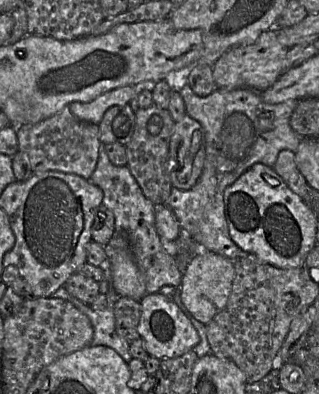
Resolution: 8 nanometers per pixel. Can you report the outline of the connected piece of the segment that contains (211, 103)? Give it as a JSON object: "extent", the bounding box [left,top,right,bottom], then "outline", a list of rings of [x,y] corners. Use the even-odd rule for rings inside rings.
{"extent":[164,84,303,261],"outline":[[[189,84],[185,85],[179,93],[184,100],[187,115],[198,121],[203,127],[206,156],[204,168],[197,183],[189,190],[173,187],[164,205],[174,212],[182,232],[190,236],[199,250],[217,253],[232,261],[246,257],[249,253],[242,250],[229,234],[224,208],[225,190],[254,164],[262,163],[273,168],[280,151],[285,149],[294,153],[297,151],[303,137],[291,128],[290,117],[300,99],[269,104],[262,99],[260,93],[249,89],[229,91],[220,88],[216,88],[206,97],[201,97],[192,91]]]}

